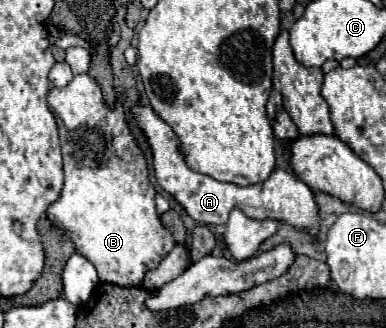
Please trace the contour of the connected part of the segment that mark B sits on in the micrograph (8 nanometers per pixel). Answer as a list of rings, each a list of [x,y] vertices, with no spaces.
[[[82,73],[74,75],[74,79],[62,89],[52,87],[48,91],[48,107],[58,121],[64,155],[64,185],[60,197],[48,207],[48,219],[72,235],[70,239],[76,245],[76,251],[96,267],[100,281],[122,287],[140,285],[146,271],[156,269],[158,263],[172,251],[174,239],[156,213],[156,189],[148,181],[146,159],[128,129],[124,105],[118,101],[110,113],[104,105],[98,83],[90,75]]]

